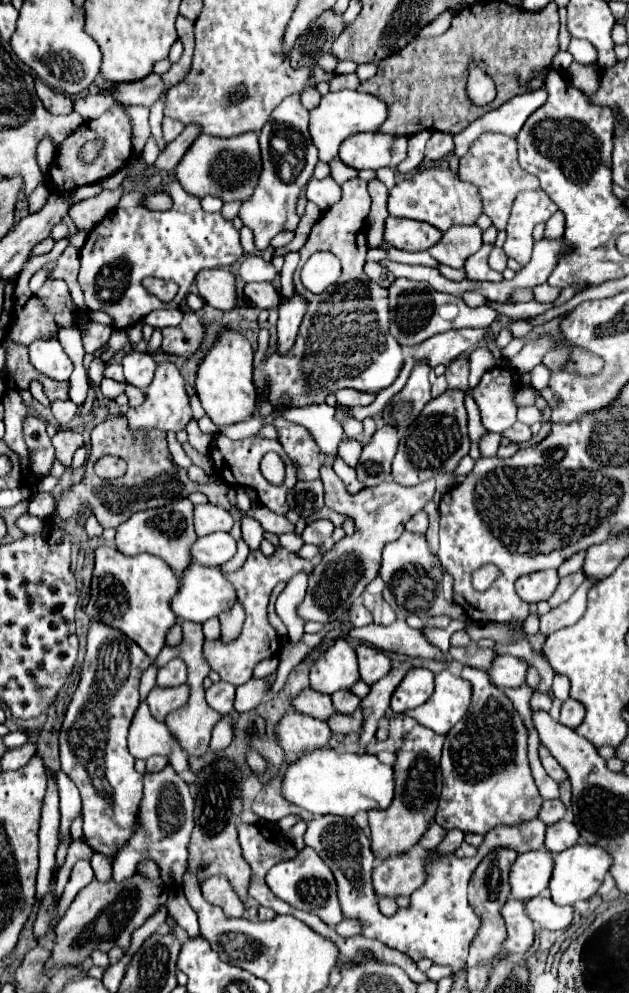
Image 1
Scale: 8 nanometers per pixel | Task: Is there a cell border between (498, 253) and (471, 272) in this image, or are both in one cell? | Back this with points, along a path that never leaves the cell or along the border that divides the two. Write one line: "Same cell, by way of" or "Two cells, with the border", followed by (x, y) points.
Two cells, with the border (495, 247), (492, 250), (492, 253), (489, 255), (488, 264), (490, 265), (490, 268), (492, 268), (492, 270), (502, 273)

